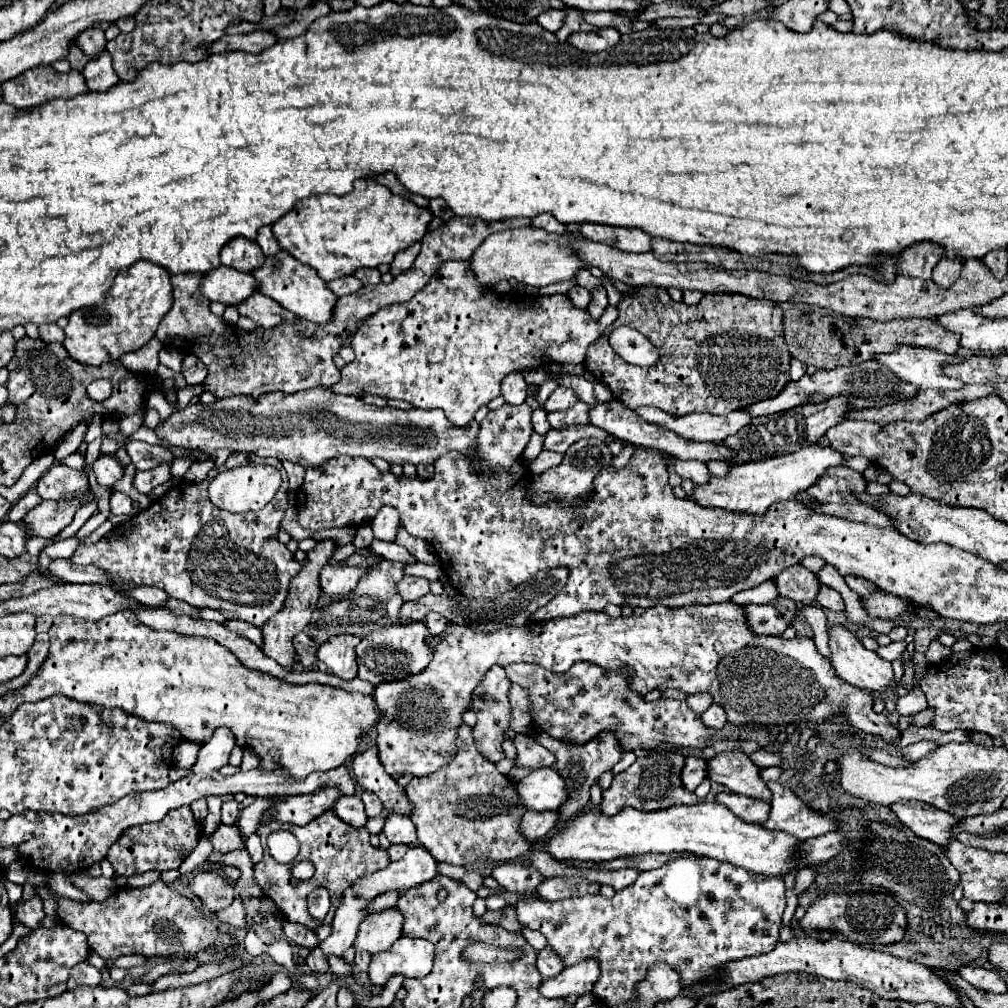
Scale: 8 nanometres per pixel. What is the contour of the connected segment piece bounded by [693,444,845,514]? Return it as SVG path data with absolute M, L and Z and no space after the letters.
M809 444L793 454L761 460L761 462L747 462L729 468L727 478L711 476L711 482L705 486L695 486L693 500L707 508L725 508L731 512L749 512L749 514L763 514L771 504L795 500L799 492L807 490L827 468L843 466L843 454L835 452L831 446L821 448L819 444Z

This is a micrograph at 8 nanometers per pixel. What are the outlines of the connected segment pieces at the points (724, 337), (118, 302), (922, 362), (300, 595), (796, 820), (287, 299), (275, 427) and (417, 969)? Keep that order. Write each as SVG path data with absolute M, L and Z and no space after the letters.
M649 286L625 294L617 308L619 318L611 326L639 330L659 350L659 362L649 368L625 362L609 346L609 328L587 350L585 366L631 410L657 406L673 416L691 412L725 416L779 394L789 382L791 354L783 340L783 314L769 300L705 294L699 304L687 306L671 300L667 290Z
M135 262L123 270L115 278L105 302L75 310L69 316L63 340L69 356L83 364L101 366L103 362L119 360L123 354L143 348L155 336L159 322L173 306L173 288L169 278L169 272L153 262Z
M899 344L895 352L875 356L875 362L889 368L899 380L907 380L907 384L915 384L917 388L963 388L961 380L953 380L941 372L943 364L961 362L961 358L935 352L933 348L907 348Z
M325 538L325 540L319 540L317 546L307 552L307 564L303 564L301 572L291 580L291 594L287 596L283 610L279 614L275 614L273 618L269 618L267 624L263 626L263 638L265 638L263 652L269 658L273 658L279 666L283 666L287 672L291 672L295 662L297 662L295 648L293 648L293 636L309 624L311 614L317 606L317 600L323 596L323 590L319 588L319 572L323 570L323 566L335 562L335 558L333 558L335 550L337 550L337 542L331 538Z
M767 782L767 786L773 790L773 800L769 818L763 828L773 832L787 832L799 840L815 838L837 828L837 820L815 814L795 796L793 790L781 786L779 782Z
M281 250L273 256L267 256L265 264L251 274L255 276L255 280L259 280L261 294L267 294L295 316L311 322L327 322L331 318L337 296L325 286L323 280L319 280L319 274L315 270L307 268L305 264L299 264L299 260L295 260L289 252Z
M313 388L303 390L297 394L285 394L285 392L271 392L257 398L251 396L235 396L225 400L215 400L213 404L189 404L187 408L173 412L169 418L161 420L153 432L161 442L167 442L171 446L181 446L187 450L205 452L215 460L215 466L223 466L225 460L233 452L247 452L257 456L273 456L277 460L291 460L301 464L303 468L317 468L319 464L325 464L331 458L337 456L365 456L365 458L383 458L389 464L435 464L435 460L447 452L461 452L463 456L469 456L469 464L473 472L481 472L477 454L477 430L479 424L471 420L465 426L453 426L443 410L399 410L391 406L371 406L365 404L357 396L345 396L329 392L327 388Z
M401 936L387 952L371 956L371 984L387 984L395 974L403 978L425 978L433 968L435 948L429 940Z

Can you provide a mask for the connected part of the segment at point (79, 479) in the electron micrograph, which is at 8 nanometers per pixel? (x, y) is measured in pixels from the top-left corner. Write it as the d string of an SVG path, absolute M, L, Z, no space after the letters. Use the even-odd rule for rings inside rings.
M63 462L53 464L39 480L37 492L43 500L71 500L87 490L87 474L73 470Z

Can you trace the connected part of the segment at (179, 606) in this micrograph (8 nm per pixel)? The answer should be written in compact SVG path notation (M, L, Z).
M171 598L171 600L167 600L167 604L165 606L169 606L175 614L187 614L187 616L197 616L197 610L193 608L193 606L189 606L189 604L185 604L185 602L181 602L181 600L175 600L175 598Z

